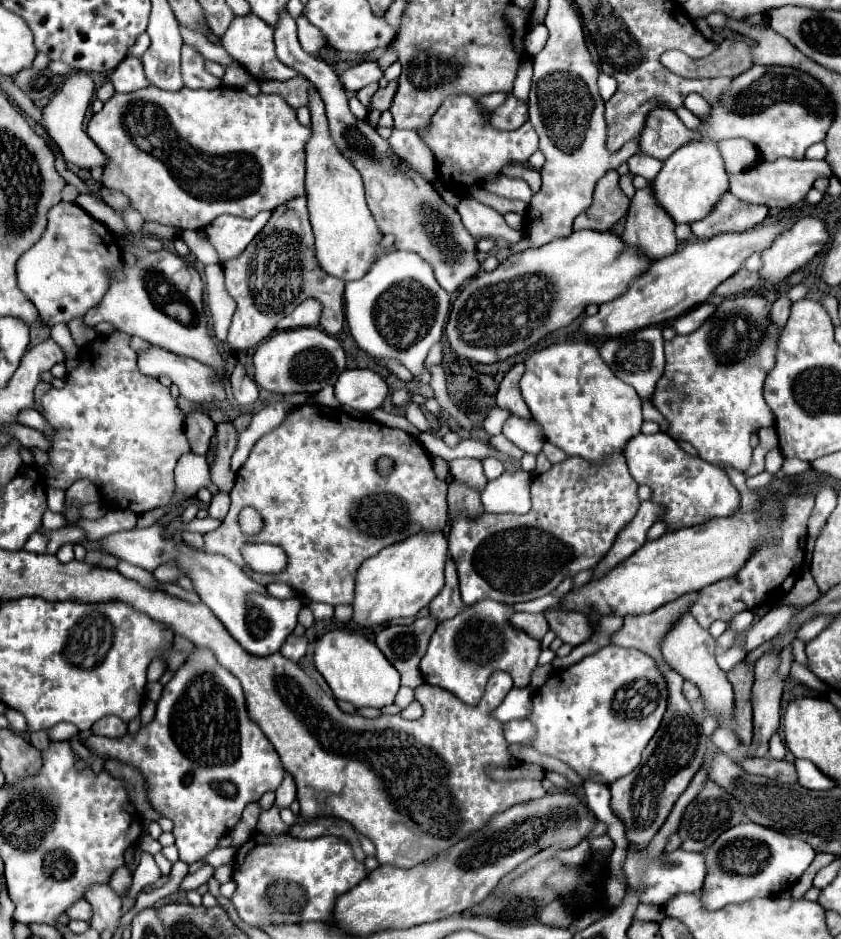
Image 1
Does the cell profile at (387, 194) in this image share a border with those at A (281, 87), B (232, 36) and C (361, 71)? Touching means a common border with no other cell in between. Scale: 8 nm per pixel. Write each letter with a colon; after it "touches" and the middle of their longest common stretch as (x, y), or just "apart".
A: touches (305, 77)
B: touches (279, 58)
C: touches (342, 85)

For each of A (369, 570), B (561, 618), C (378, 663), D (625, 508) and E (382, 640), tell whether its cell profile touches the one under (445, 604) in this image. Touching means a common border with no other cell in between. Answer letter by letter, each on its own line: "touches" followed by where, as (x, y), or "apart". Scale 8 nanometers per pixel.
A: touches (444, 583)
B: apart
C: apart
D: touches (458, 580)
E: touches (434, 618)

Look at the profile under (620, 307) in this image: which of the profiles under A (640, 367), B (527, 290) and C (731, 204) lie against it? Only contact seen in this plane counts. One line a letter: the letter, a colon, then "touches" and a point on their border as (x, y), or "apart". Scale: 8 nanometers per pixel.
A: touches (629, 332)
B: touches (628, 287)
C: touches (729, 232)

